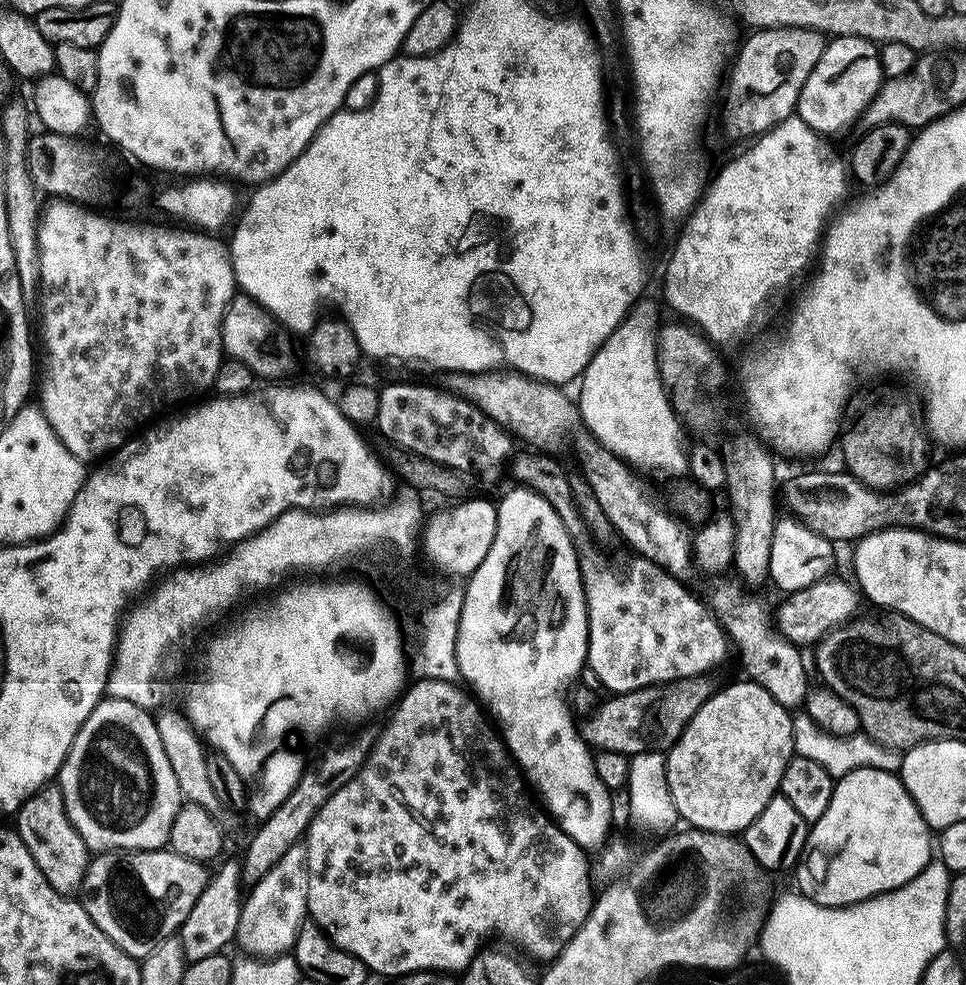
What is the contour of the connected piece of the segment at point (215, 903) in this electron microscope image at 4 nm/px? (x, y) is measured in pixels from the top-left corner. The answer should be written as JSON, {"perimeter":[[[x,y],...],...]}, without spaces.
{"perimeter":[[[226,862],[211,875],[207,886],[194,904],[194,909],[187,915],[181,928],[180,937],[184,941],[185,959],[192,963],[210,954],[221,952],[226,944],[235,941],[238,922],[241,916],[243,895],[240,894],[242,883],[242,868],[236,862]]]}

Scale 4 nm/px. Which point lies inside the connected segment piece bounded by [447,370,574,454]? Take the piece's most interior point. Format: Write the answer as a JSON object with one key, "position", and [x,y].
{"position":[539,413]}

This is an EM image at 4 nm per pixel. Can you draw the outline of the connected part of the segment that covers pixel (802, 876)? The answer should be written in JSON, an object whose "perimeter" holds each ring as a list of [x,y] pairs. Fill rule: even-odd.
{"perimeter":[[[856,768],[835,781],[826,814],[811,821],[808,841],[794,869],[795,887],[800,895],[809,896],[815,904],[827,908],[849,908],[852,904],[869,900],[871,896],[880,896],[883,892],[892,892],[903,884],[909,884],[933,856],[933,833],[917,810],[912,796],[904,789],[899,775],[877,768]]]}

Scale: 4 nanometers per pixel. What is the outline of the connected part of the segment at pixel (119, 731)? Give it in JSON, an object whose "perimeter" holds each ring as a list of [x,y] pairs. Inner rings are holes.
{"perimeter":[[[111,698],[101,700],[78,730],[60,767],[58,783],[70,822],[96,854],[163,849],[182,803],[153,713]]]}

